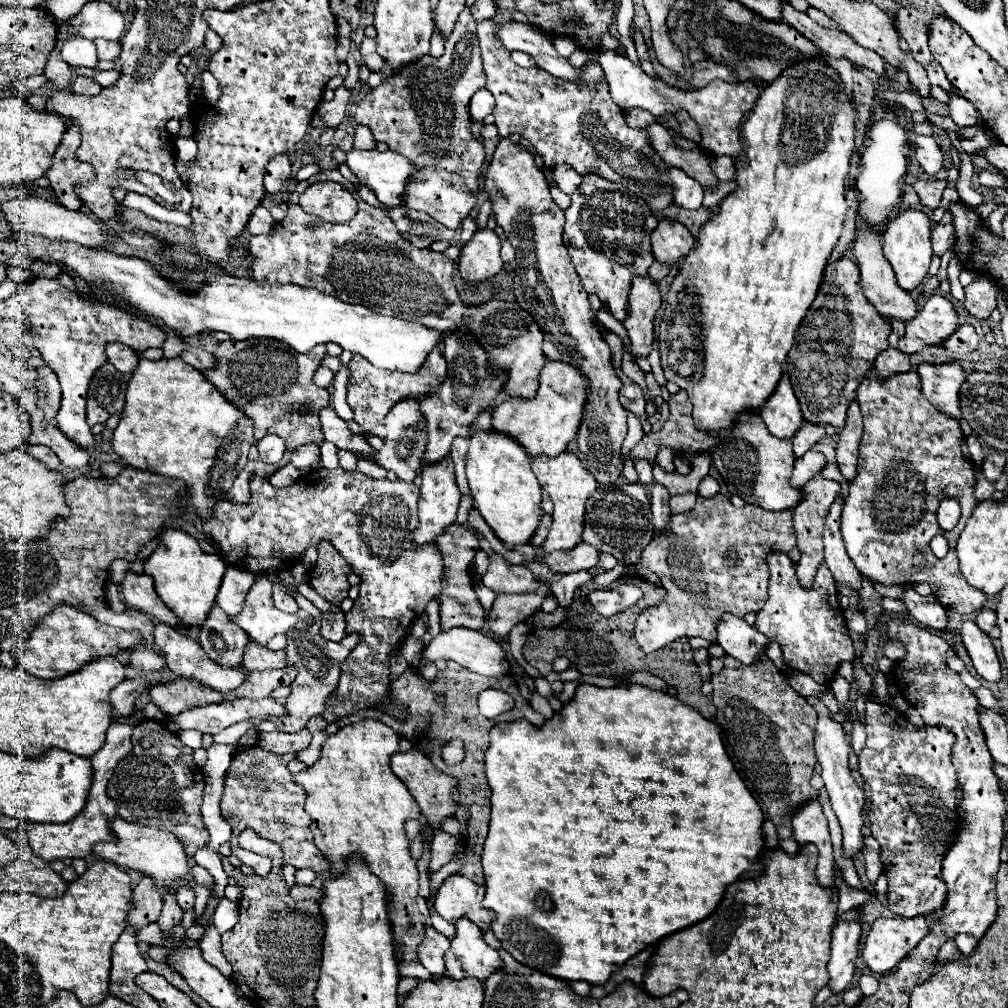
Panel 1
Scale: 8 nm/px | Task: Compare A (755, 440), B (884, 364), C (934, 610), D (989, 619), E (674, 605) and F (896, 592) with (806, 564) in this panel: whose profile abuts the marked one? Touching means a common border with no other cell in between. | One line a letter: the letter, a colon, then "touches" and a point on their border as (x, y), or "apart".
A: touches (801, 500)
B: apart
C: apart
D: apart
E: touches (796, 538)
F: apart

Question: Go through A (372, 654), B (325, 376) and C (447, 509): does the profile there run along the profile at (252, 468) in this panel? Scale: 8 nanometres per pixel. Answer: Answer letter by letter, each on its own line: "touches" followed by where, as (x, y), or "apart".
A: touches (248, 490)
B: touches (315, 383)
C: apart

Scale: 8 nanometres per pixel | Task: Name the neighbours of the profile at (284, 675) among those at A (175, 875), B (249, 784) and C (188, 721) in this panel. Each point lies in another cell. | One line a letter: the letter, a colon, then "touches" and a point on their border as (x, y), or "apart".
A: apart
B: apart
C: touches (247, 697)

